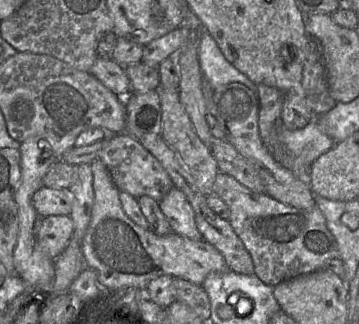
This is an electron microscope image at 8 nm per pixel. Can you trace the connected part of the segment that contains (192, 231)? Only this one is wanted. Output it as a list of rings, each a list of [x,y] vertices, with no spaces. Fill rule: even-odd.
[[[174,186],[159,202],[159,207],[174,233],[196,241],[203,240],[193,208],[182,191]]]

